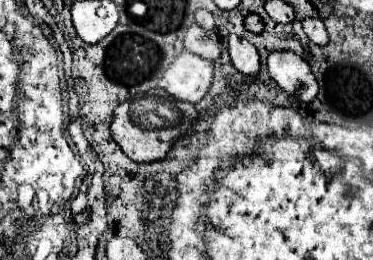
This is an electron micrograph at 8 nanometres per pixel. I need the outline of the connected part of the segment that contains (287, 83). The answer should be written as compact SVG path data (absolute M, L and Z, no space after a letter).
M288 50L270 52L266 58L270 76L278 82L282 90L298 96L302 102L310 102L318 94L318 82L302 56Z

